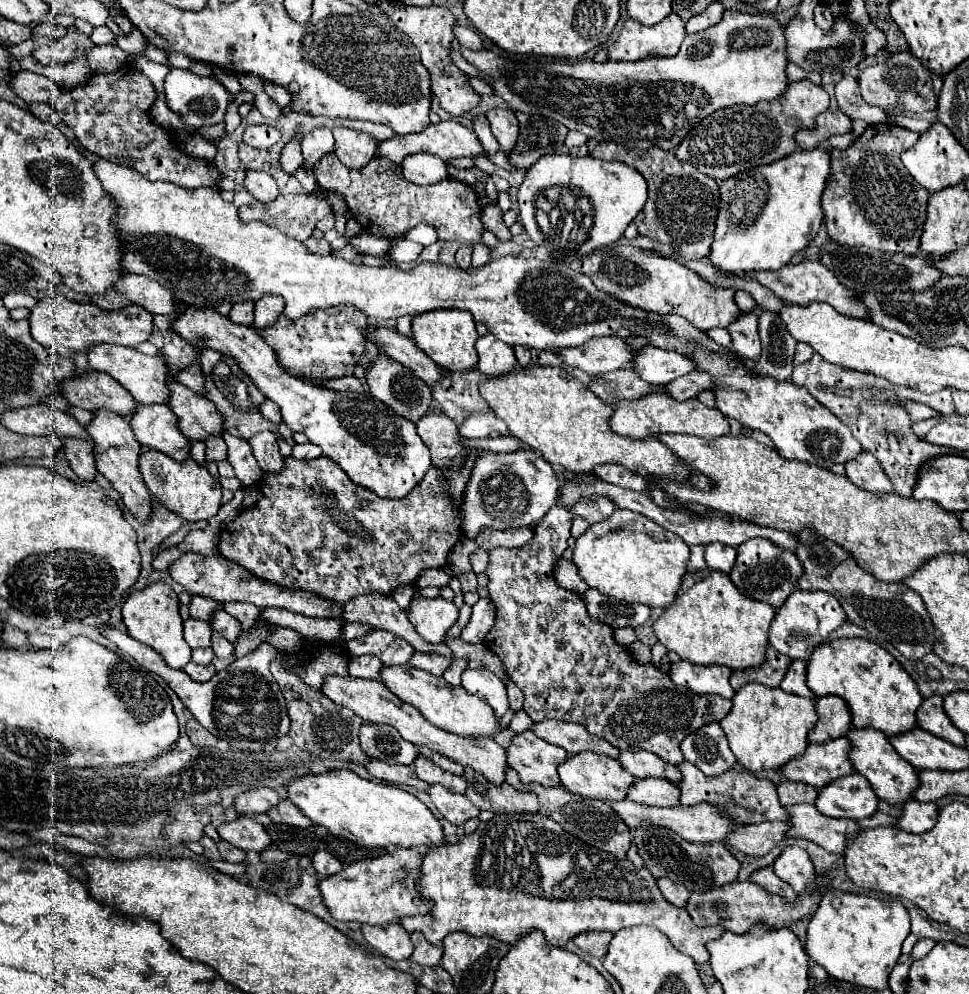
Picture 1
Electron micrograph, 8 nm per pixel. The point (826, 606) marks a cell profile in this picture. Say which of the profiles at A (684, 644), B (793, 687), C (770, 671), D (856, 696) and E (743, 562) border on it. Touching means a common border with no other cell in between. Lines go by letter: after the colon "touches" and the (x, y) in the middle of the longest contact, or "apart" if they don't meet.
A: touches (769, 627)
B: touches (800, 659)
C: touches (781, 652)
D: touches (815, 648)
E: touches (786, 598)

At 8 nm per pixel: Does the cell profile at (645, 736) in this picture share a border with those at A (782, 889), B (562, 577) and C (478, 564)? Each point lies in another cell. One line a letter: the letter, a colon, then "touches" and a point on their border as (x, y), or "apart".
A: apart
B: touches (560, 584)
C: touches (488, 562)

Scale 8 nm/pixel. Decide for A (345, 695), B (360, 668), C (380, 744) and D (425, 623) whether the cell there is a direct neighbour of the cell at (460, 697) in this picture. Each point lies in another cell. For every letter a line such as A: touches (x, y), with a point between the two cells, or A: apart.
A: touches (429, 720)
B: touches (381, 675)
C: apart
D: apart

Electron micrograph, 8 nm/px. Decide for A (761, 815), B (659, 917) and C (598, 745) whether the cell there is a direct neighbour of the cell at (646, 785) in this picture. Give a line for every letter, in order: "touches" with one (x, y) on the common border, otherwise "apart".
A: touches (680, 793)
B: apart
C: apart

